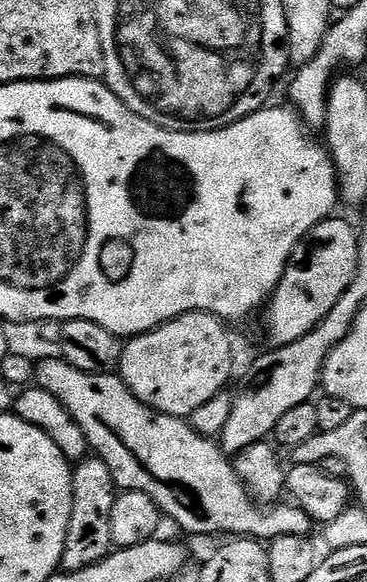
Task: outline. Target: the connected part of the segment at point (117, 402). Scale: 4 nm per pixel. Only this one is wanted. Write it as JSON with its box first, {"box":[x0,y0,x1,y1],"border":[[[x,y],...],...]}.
{"box":[34,358,313,541],"border":[[[64,358],[45,359],[35,364],[34,382],[53,393],[53,397],[69,409],[73,421],[81,425],[81,433],[85,433],[88,448],[110,469],[116,488],[140,491],[153,497],[160,512],[166,518],[168,515],[181,530],[191,535],[227,535],[223,537],[250,537],[260,541],[270,541],[282,535],[312,534],[313,520],[300,507],[271,505],[264,509],[257,505],[237,477],[234,462],[223,454],[215,439],[198,435],[187,419],[178,419],[144,405],[118,374],[94,375],[69,365]]]}

